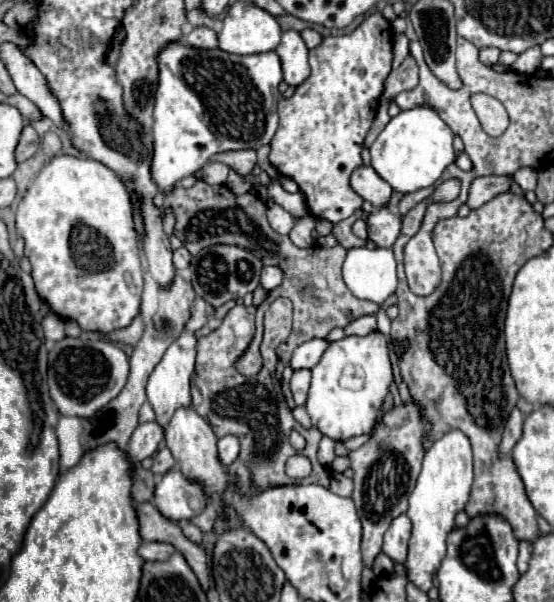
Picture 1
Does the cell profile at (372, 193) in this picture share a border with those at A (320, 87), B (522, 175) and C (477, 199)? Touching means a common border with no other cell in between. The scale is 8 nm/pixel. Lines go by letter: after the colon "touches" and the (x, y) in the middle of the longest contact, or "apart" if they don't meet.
A: touches (350, 183)
B: apart
C: apart

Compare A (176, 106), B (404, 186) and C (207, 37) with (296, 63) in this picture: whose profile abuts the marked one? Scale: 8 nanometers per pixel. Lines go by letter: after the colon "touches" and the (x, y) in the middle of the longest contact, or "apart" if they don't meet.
A: touches (280, 63)
B: apart
C: apart

